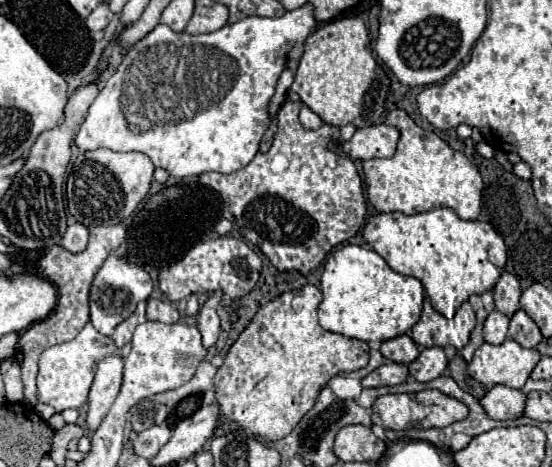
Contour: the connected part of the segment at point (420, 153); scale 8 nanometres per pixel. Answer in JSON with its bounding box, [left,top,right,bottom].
[362,110,484,220]

